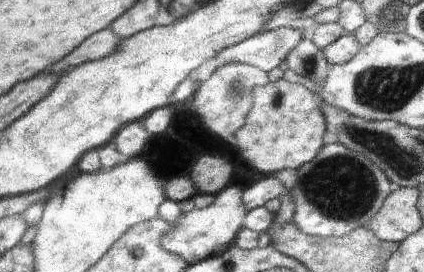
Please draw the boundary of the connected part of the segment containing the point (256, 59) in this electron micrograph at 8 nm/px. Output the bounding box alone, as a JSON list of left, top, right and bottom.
[216,27,302,73]

